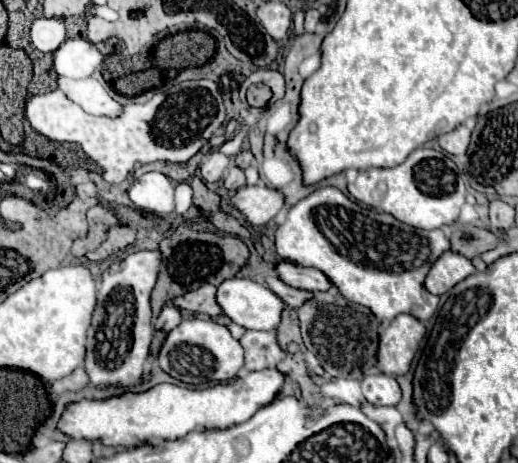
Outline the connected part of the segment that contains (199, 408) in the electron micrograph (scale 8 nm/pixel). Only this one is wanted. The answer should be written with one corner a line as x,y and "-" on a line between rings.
274,369
250,371
232,383
222,383
210,389
186,389
178,385
162,383
146,393
124,393
108,401
80,401
66,407
58,427
74,439
102,439
106,445
136,447
152,437
156,439
180,439
190,433
196,425
210,427
230,427
250,419
260,407
276,399
282,385
286,383
286,373

